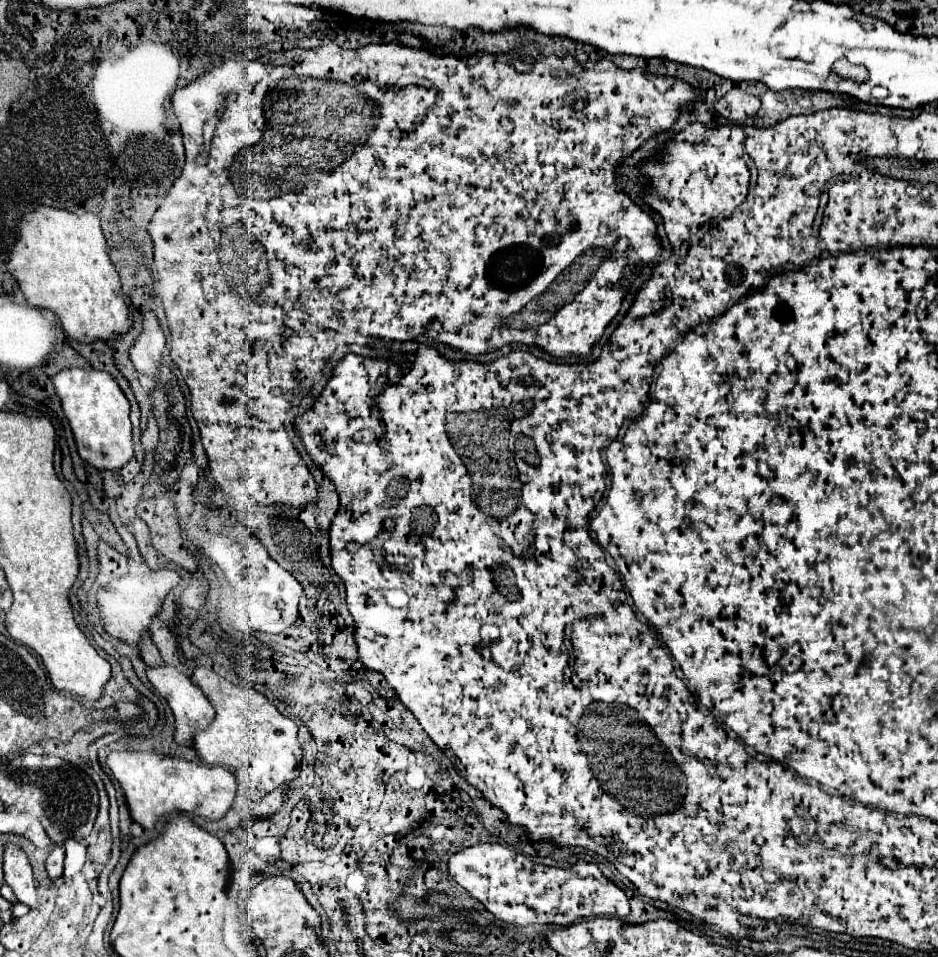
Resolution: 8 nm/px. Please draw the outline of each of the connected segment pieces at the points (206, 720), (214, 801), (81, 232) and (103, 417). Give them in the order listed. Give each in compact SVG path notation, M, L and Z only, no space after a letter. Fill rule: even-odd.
M167 663L147 669L147 679L167 699L167 703L169 703L173 715L175 715L175 741L179 745L187 745L189 747L193 743L193 735L197 731L205 729L213 721L215 711L213 711L209 699L203 695L203 691L197 685L193 685L193 681L187 675L183 675L181 671L177 671L175 667L171 667Z
M119 751L109 753L107 765L119 781L129 813L143 829L153 829L155 823L169 813L191 813L205 819L221 819L233 805L237 781L225 767L209 767L185 761L181 757L165 757L149 751Z
M43 205L27 209L7 269L17 279L25 299L53 311L65 333L79 343L113 341L133 327L129 297L121 295L119 273L109 259L105 235L93 213L77 215Z
M69 367L53 377L55 391L61 399L63 413L73 429L75 445L83 461L95 469L119 469L133 457L129 401L107 371L93 367Z

